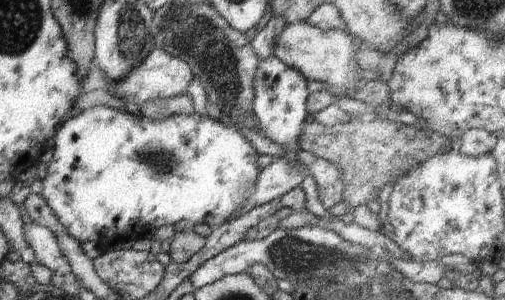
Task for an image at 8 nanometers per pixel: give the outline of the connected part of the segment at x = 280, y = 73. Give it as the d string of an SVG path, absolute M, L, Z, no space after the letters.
M275 55L268 56L263 60L258 59L252 82L254 100L251 107L253 114L263 136L271 138L273 142L289 149L289 153L283 157L292 163L298 163L297 151L300 149L298 138L305 124L305 118L309 114L305 105L309 94L307 83L308 80L295 67L285 64Z

